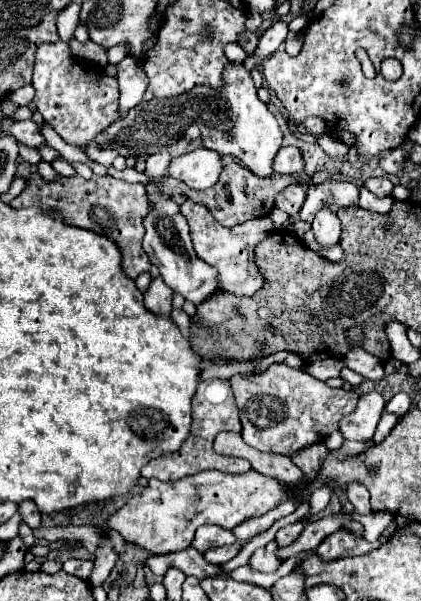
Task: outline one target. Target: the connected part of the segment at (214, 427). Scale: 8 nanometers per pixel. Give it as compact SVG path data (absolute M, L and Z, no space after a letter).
M203 380L197 386L197 394L193 396L193 434L189 436L189 442L181 446L177 454L167 454L165 458L155 458L147 466L143 466L141 476L145 478L157 478L157 480L179 480L183 476L197 474L207 468L215 468L221 472L231 472L231 474L241 474L251 468L251 464L245 458L231 458L231 456L221 456L213 450L213 438L223 432L241 432L241 420L237 414L237 406L233 400L233 390L229 386L229 380Z

